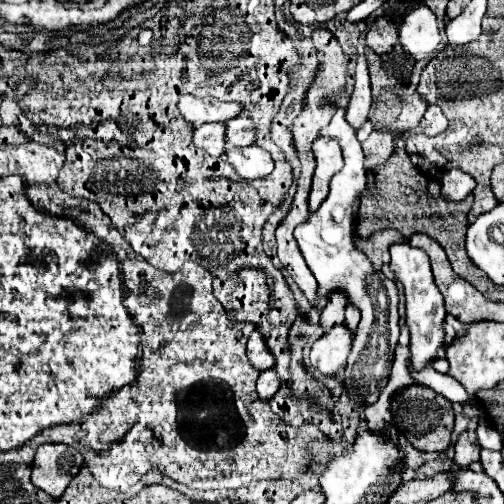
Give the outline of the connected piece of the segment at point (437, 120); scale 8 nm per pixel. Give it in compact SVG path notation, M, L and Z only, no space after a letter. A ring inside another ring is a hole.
M428 106L422 122L418 124L418 132L426 136L436 136L444 132L446 126L448 126L448 118L444 116L444 112L438 106Z

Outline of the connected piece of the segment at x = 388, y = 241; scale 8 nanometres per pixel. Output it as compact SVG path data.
M380 230L380 232L372 234L368 240L356 236L356 246L372 260L374 268L380 270L384 262L390 262L390 254L388 254L390 246L404 242L404 240L406 238L398 230Z

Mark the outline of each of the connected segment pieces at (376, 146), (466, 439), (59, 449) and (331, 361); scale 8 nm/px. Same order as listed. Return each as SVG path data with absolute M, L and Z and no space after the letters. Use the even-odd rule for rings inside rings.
M372 130L372 134L362 142L362 150L366 154L366 168L376 168L384 164L392 154L392 134Z
M464 430L458 436L458 440L454 444L454 450L456 450L454 462L460 468L468 468L472 462L476 462L480 458L480 444L478 444L476 432L474 430Z
M42 444L32 466L32 484L52 498L62 496L70 480L80 472L84 458L66 444Z
M336 324L332 330L324 332L312 346L310 362L322 374L338 374L342 364L346 364L352 344L352 332L346 324Z

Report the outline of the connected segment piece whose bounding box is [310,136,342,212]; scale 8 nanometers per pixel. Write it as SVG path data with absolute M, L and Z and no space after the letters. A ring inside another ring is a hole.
M320 136L312 144L312 150L316 156L316 174L314 174L312 192L310 192L310 212L318 210L322 200L328 196L330 178L342 168L342 152L336 140Z

